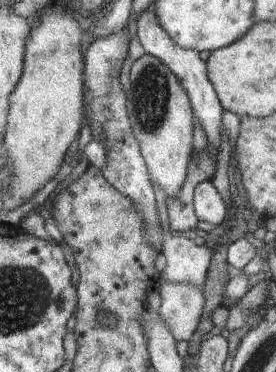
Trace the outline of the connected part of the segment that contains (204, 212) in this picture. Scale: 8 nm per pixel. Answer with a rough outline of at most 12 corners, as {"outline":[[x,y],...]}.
{"outline":[[211,180],[194,193],[200,221],[220,226],[227,209]]}

